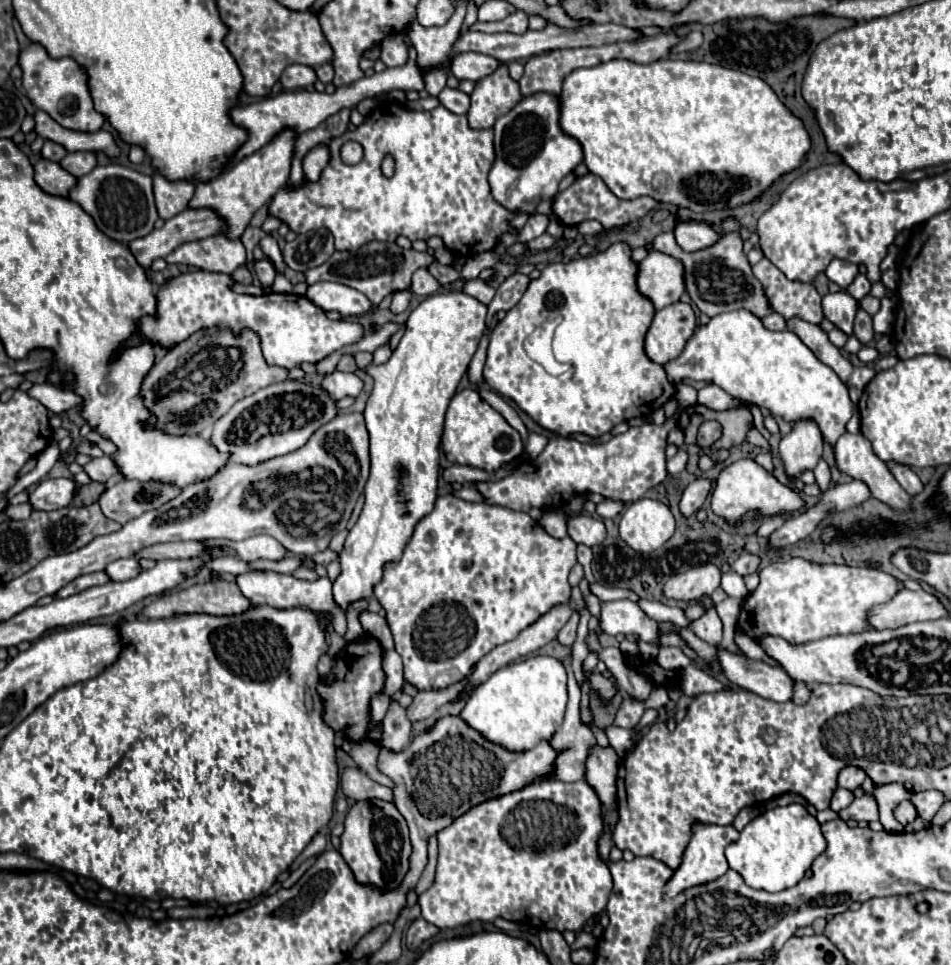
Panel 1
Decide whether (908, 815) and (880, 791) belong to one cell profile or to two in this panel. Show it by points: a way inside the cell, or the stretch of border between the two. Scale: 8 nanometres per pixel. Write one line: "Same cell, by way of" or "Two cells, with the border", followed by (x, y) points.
Two cells, with the border (904, 826), (901, 825), (901, 823), (899, 823), (899, 821), (895, 819), (893, 811), (899, 803), (902, 803), (904, 800), (911, 800)

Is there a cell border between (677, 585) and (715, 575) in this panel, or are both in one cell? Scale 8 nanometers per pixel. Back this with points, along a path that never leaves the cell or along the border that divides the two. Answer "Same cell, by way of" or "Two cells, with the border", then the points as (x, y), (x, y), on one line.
Same cell, by way of (696, 574)

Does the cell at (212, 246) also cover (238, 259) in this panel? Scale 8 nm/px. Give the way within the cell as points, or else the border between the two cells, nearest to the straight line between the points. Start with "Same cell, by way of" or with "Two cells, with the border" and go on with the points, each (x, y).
Same cell, by way of (225, 253)

